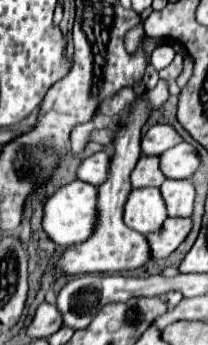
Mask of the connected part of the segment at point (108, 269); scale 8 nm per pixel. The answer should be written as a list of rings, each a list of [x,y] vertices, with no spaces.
[[[137,105],[123,121],[121,129],[117,131],[113,145],[115,145],[115,153],[111,157],[111,167],[109,167],[109,177],[103,185],[99,185],[99,201],[97,201],[97,209],[99,209],[99,219],[97,219],[97,229],[95,233],[79,243],[69,247],[63,257],[57,263],[57,271],[65,273],[65,275],[81,275],[81,273],[121,273],[121,271],[133,271],[139,269],[143,265],[147,265],[149,261],[153,261],[151,257],[151,247],[145,235],[129,229],[123,223],[123,203],[129,197],[129,191],[133,189],[129,175],[133,171],[133,167],[137,165],[137,159],[141,155],[139,149],[139,141],[141,141],[141,127],[143,123],[149,119],[149,109],[147,105]]]

